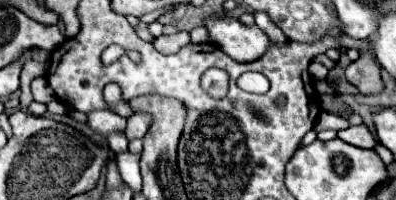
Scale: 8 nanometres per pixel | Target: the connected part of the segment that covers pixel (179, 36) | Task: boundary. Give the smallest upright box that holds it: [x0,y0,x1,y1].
[153,31,191,55]

